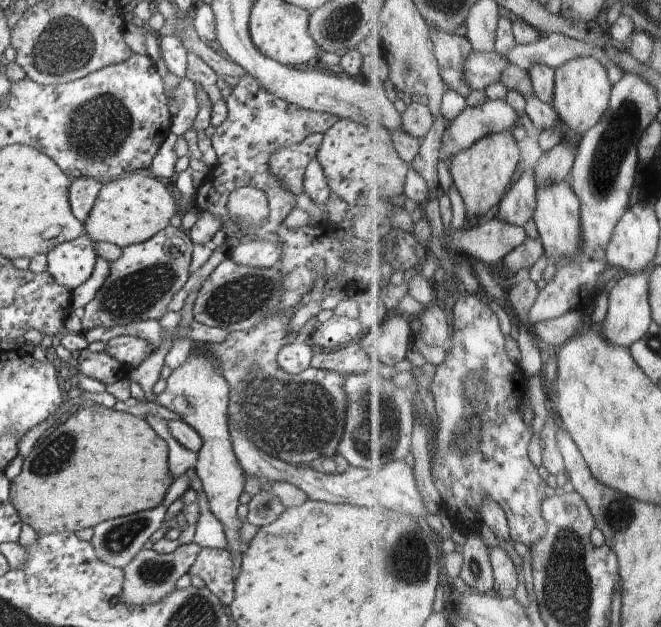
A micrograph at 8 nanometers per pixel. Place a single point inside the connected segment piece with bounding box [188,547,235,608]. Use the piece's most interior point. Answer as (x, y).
(214, 566)

